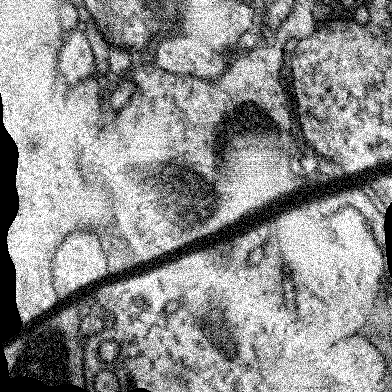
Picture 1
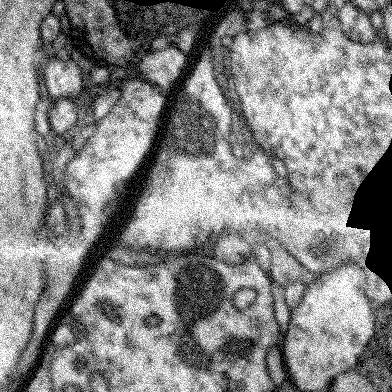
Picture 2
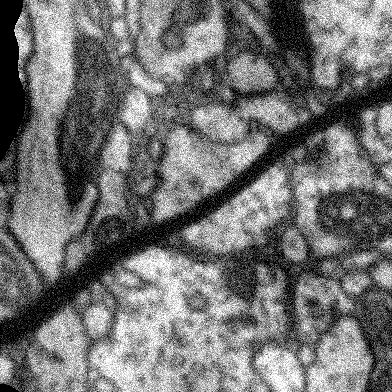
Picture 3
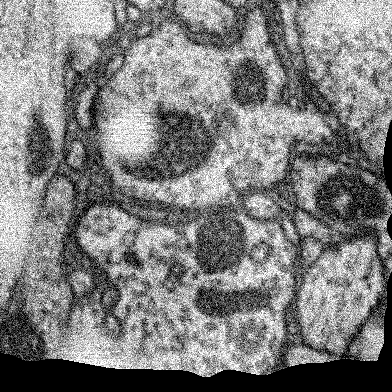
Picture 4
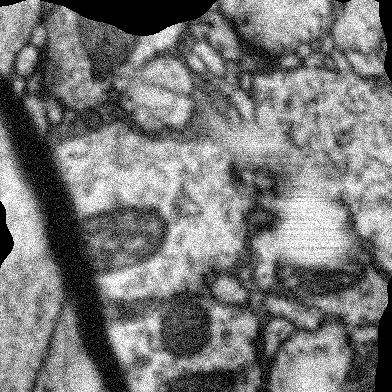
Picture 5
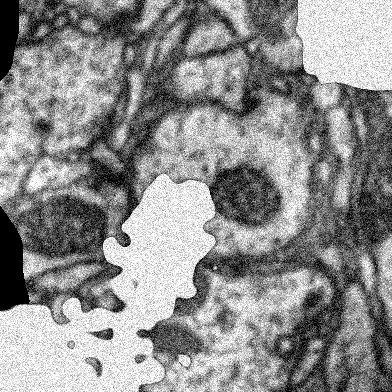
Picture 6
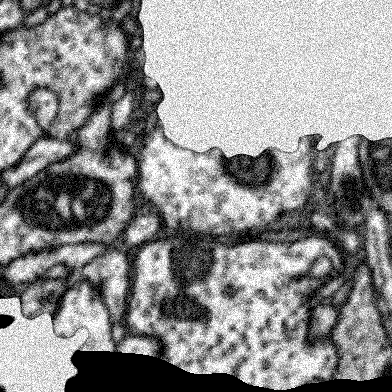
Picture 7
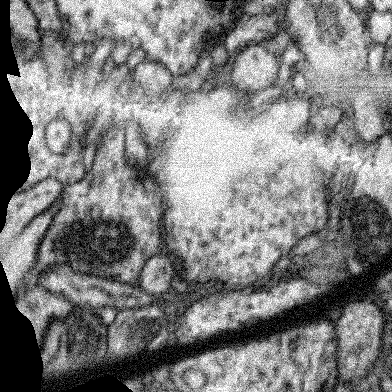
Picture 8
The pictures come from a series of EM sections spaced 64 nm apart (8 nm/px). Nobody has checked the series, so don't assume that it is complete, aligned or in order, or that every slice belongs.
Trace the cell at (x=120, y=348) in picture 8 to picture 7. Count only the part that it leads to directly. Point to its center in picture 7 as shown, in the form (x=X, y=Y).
(x=108, y=272)

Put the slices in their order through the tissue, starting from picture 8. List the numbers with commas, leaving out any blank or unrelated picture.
8, 3, 7, 6, 5, 4, 2, 1

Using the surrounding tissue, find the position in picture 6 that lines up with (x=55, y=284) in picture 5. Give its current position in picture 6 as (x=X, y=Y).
(x=381, y=268)

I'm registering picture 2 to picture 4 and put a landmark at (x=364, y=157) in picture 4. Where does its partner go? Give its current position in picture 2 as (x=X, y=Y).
(x=312, y=204)

